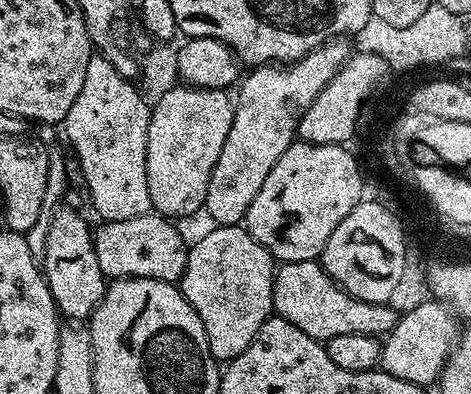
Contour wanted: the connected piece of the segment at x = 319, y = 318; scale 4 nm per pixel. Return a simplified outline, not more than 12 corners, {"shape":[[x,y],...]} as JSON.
{"shape":[[320,261],[283,262],[273,309],[324,344],[384,336],[399,314],[351,296]]}

